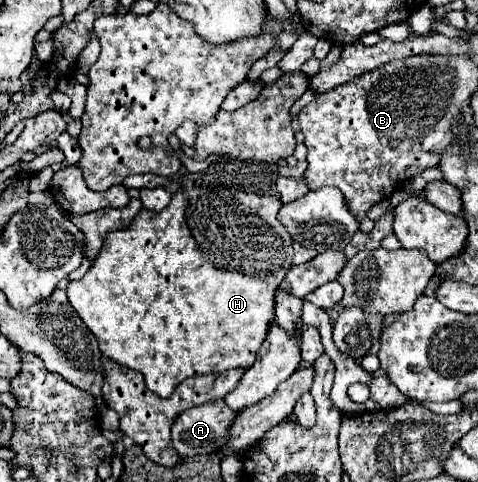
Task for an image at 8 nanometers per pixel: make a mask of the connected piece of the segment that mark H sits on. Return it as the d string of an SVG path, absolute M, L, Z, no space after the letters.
M229 160L229 168L215 170L215 182L213 180L207 182L207 192L195 190L193 198L189 198L187 194L175 194L169 206L163 208L161 212L155 214L149 210L141 210L129 228L109 232L99 256L95 258L93 266L87 270L83 280L69 282L67 286L67 298L71 306L77 310L79 318L85 322L85 326L95 334L101 354L117 364L141 372L147 388L159 394L161 398L167 398L175 390L175 386L181 384L185 378L211 374L211 372L225 372L229 368L245 368L245 370L251 368L255 354L267 336L269 324L275 318L275 290L291 270L293 246L291 246L291 236L277 220L277 212L283 206L283 202L275 194L261 192L261 176L263 176L263 162Z

